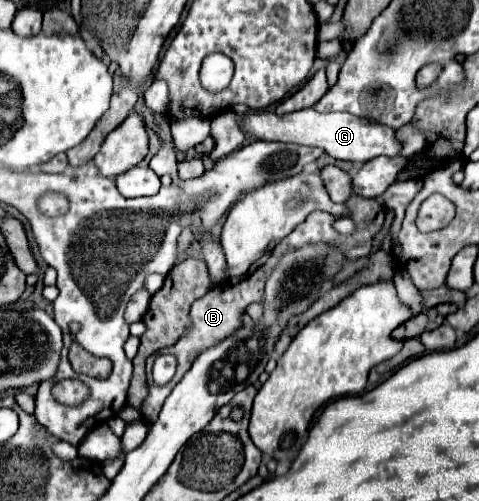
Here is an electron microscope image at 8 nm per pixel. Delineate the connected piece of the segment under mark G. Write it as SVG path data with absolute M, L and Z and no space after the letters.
M312 108L298 110L286 116L278 116L272 112L252 112L244 116L242 130L260 138L260 140L274 140L274 142L290 142L302 146L322 148L336 160L350 160L350 162L368 162L376 156L398 156L400 142L394 136L394 130L382 124L374 124L370 120L362 120L348 112L316 112Z

